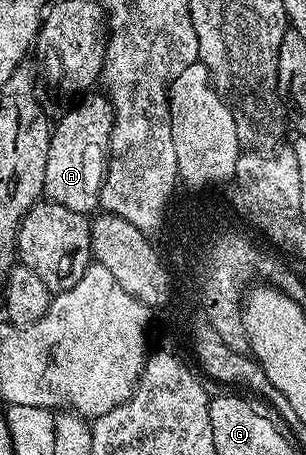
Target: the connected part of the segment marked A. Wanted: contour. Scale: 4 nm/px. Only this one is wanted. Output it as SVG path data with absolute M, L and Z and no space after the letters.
M86 92L81 100L84 102L67 112L50 132L44 196L71 211L89 215L100 204L101 187L108 169L114 111L108 96L102 92Z

